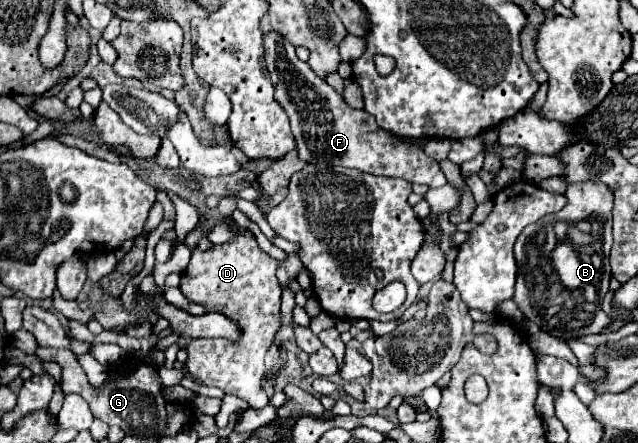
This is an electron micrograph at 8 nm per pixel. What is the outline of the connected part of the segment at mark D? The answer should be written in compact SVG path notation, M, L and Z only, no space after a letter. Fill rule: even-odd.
M224 216L222 224L226 224L232 232L234 238L230 242L224 244L214 244L210 250L202 252L202 250L194 250L190 264L186 266L186 270L180 274L180 290L186 298L190 298L192 302L204 306L208 312L220 312L224 314L228 320L232 320L238 328L240 328L240 338L236 342L226 340L226 338L198 338L194 342L188 344L186 352L188 352L188 370L190 374L194 374L196 378L200 378L206 386L216 386L220 390L224 390L226 394L234 394L242 400L248 400L252 408L264 408L268 402L266 392L260 388L260 382L264 378L264 354L268 352L268 348L272 346L272 340L276 336L276 332L282 326L282 316L280 316L280 296L282 296L282 288L280 282L276 278L276 270L278 270L278 260L274 260L270 254L266 254L254 234L248 228L240 228L232 218Z

